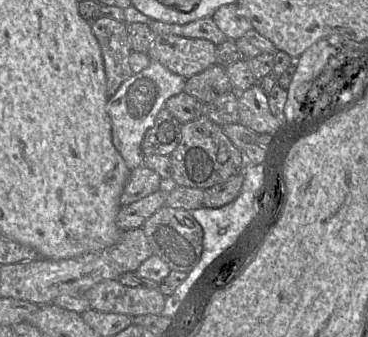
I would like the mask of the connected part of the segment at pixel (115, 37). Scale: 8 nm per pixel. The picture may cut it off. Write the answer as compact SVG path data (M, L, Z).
M101 16L91 25L102 50L106 74L106 90L113 96L133 72L129 65L132 53L127 24L116 19Z

